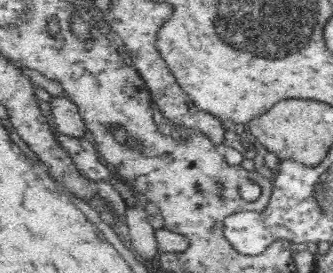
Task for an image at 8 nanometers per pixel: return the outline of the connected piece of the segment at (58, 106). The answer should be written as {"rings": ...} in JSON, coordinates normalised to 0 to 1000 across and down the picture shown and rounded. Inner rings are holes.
{"rings":[[[156,348],[150,359],[150,425],[171,476],[204,498],[258,498],[249,432],[234,396],[195,352]]]}

